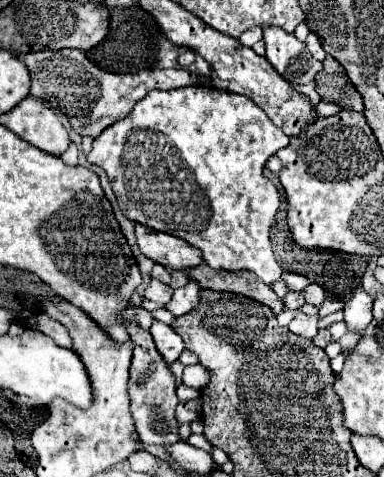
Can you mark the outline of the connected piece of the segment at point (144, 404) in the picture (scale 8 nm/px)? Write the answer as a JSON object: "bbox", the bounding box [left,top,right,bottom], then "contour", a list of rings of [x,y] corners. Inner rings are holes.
{"bbox":[129,321,179,445],"contour":[[[135,321],[129,323],[129,333],[133,339],[133,359],[131,359],[131,377],[129,377],[129,395],[131,395],[131,413],[135,419],[137,433],[147,445],[171,445],[179,441],[177,421],[175,421],[175,381],[165,365],[163,357],[157,353],[151,333],[143,331]]]}

